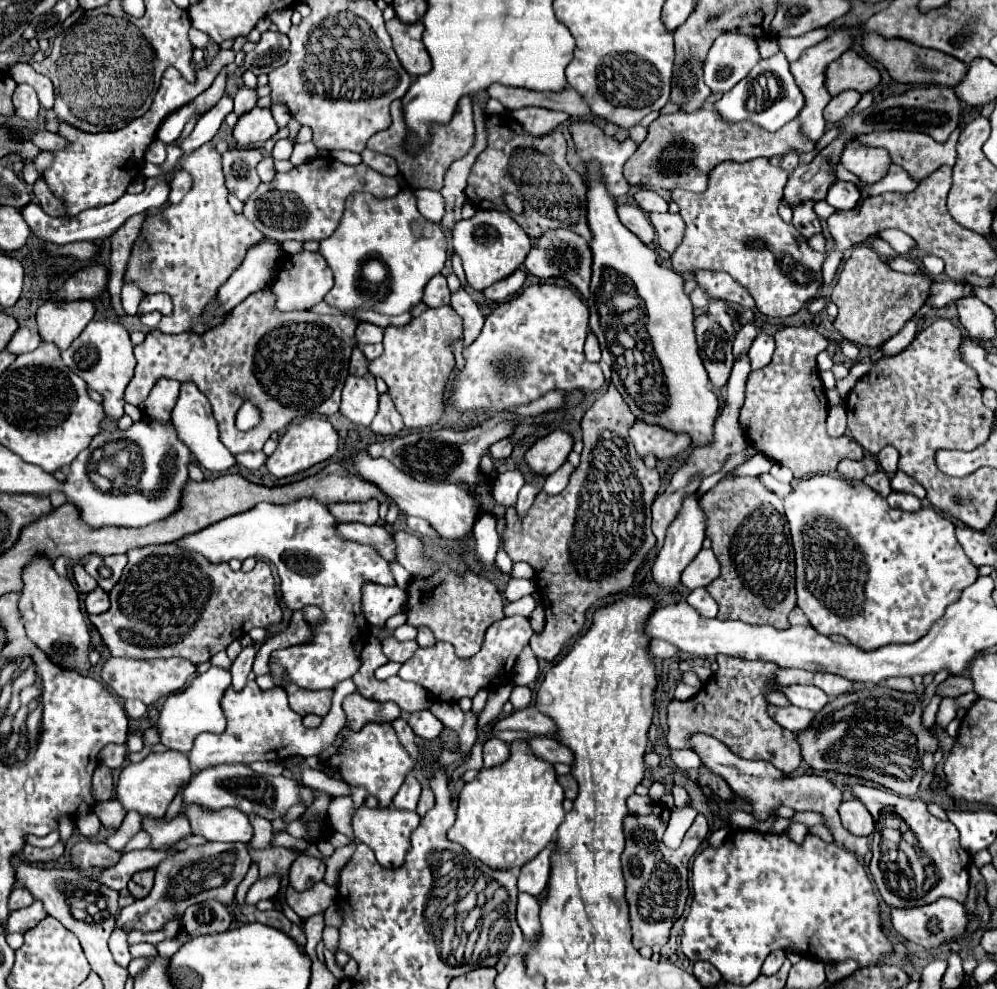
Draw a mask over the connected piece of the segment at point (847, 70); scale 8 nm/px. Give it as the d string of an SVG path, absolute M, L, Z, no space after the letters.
M847 51L843 53L829 69L827 69L827 89L831 95L839 95L847 89L855 89L859 93L871 91L879 85L881 73L873 65L869 65L859 53Z

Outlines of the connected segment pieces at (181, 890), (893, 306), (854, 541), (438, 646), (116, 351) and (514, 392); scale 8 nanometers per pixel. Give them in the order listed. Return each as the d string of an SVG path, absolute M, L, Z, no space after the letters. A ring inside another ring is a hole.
M207 843L201 847L187 847L159 863L159 867L155 869L155 885L149 895L123 907L117 925L123 923L123 927L127 927L127 933L131 933L133 929L149 933L171 921L175 913L183 915L185 909L193 903L217 899L219 903L227 905L235 899L235 889L245 877L249 865L251 857L243 843Z
M869 247L853 249L833 287L831 301L839 307L835 329L851 343L879 347L889 341L903 325L923 307L929 295L931 279L927 275L903 275L885 265L885 261Z
M813 475L795 481L783 505L795 549L797 607L805 611L819 633L843 635L863 651L889 643L915 643L943 617L947 605L955 603L961 591L979 577L977 567L959 547L949 519L931 507L921 507L915 513L893 509L863 481L851 483L837 475Z
M505 617L489 627L489 633L485 637L483 649L471 657L471 659L461 659L455 655L451 643L437 641L433 647L427 649L417 649L415 655L405 661L399 669L399 677L405 681L415 681L423 689L427 689L435 701L445 701L445 703L457 703L463 697L473 697L479 689L487 689L491 683L497 683L503 679L507 683L511 679L513 665L523 651L523 647L529 643L533 635L533 629L529 625L527 617Z
M91 321L83 333L71 343L69 349L61 351L61 357L65 365L75 371L93 391L99 391L105 401L103 407L107 411L109 421L117 421L123 417L123 393L129 381L133 379L135 369L135 357L133 357L133 345L129 339L127 329L117 321Z
M537 283L527 287L513 301L501 303L495 311L485 319L485 327L481 335L463 349L465 369L457 373L453 383L453 395L449 403L459 411L477 411L477 413L501 413L515 405L531 403L543 397L547 391L595 391L605 385L603 371L599 363L591 363L583 355L583 345L589 331L589 309L585 303L567 287Z

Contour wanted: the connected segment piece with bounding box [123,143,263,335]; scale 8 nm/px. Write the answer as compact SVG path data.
M205 143L191 155L183 157L183 169L195 175L195 187L181 203L167 207L157 215L149 215L139 237L131 247L131 257L125 269L125 283L135 283L143 293L167 293L173 301L173 313L163 317L157 325L163 333L191 331L203 335L225 321L215 317L203 321L205 307L215 299L219 287L239 267L249 247L263 241L263 233L253 227L241 213L235 213L227 201L225 175L221 167L221 153L213 143Z

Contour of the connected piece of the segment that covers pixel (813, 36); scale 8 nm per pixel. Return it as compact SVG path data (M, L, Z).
M819 27L819 29L815 29L815 31L809 31L809 33L805 33L805 35L801 35L801 37L781 37L781 39L779 39L779 49L785 53L785 57L787 57L789 61L797 61L807 47L817 45L817 43L823 41L827 35L829 35L829 33L827 33L827 27L823 27L823 29Z

